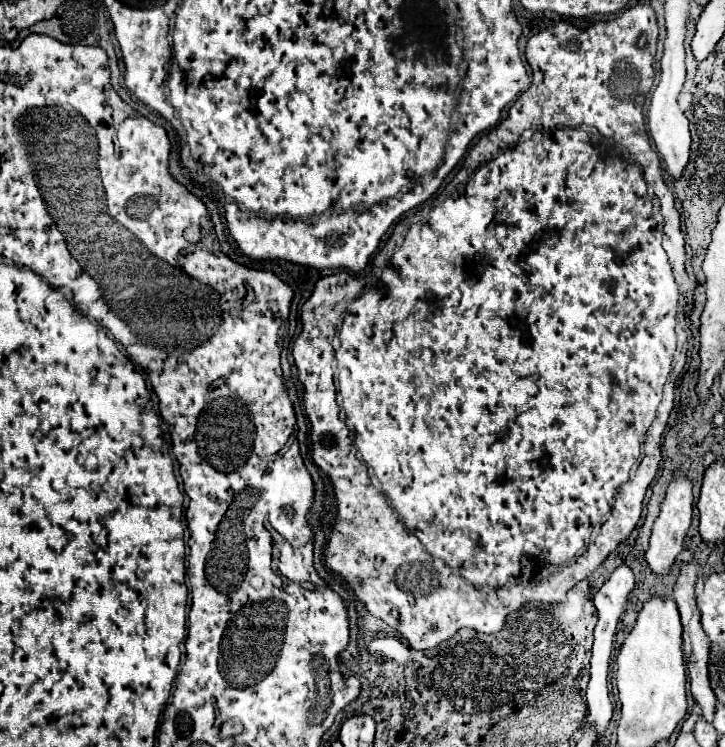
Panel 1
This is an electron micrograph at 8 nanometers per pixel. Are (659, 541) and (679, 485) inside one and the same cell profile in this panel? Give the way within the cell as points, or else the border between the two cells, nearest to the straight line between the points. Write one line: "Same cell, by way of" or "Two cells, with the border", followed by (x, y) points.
Same cell, by way of (671, 514)

